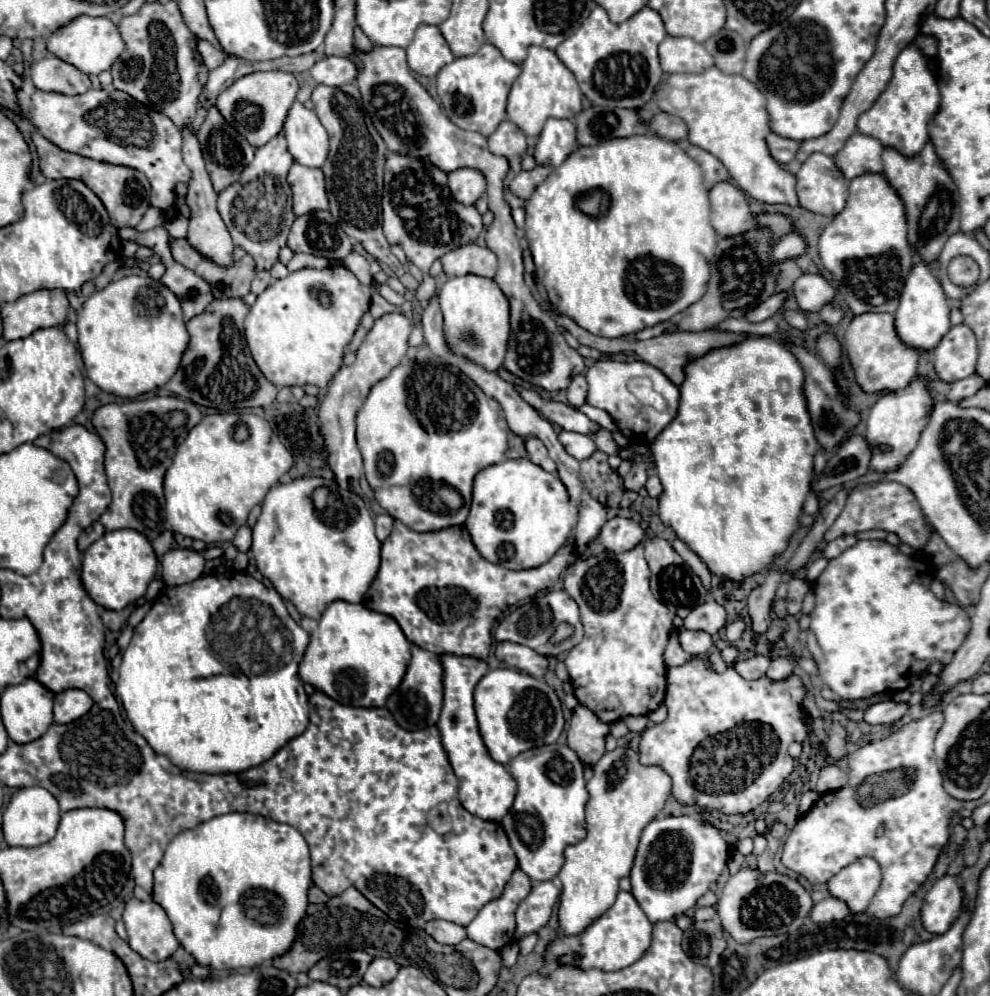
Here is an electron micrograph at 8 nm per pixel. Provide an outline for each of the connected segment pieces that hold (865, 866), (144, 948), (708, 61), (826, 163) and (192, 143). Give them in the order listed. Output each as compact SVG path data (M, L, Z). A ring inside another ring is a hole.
M861 858L841 872L837 872L829 882L829 894L843 900L853 914L865 912L871 898L881 884L881 868L873 858Z
M129 900L123 912L129 946L151 962L163 962L173 956L179 942L171 930L171 922L165 910L149 900Z
M665 36L665 40L659 44L659 60L661 68L667 74L673 72L705 72L711 68L713 56L707 52L707 48L691 38L673 38Z
M811 154L797 172L797 196L805 210L833 218L847 204L849 180L831 156Z
M185 124L181 128L183 134L183 160L185 164L193 170L193 178L189 182L189 192L187 192L187 204L191 206L191 218L189 218L189 234L187 234L187 242L191 244L193 250L197 250L203 258L215 262L217 266L231 266L233 260L233 250L235 244L231 240L231 234L223 222L223 218L219 216L217 208L215 208L215 200L217 200L217 192L211 186L209 174L205 170L205 162L203 162L203 154L201 154L201 144L197 140L197 134L193 130L191 124Z

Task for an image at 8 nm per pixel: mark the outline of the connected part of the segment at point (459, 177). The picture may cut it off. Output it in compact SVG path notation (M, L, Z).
M459 168L449 172L449 190L461 204L475 204L485 194L485 176L475 168Z

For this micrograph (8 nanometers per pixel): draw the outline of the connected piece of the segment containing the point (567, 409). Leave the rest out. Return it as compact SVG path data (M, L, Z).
M517 388L517 392L531 404L535 406L549 422L553 424L559 424L561 428L565 430L571 430L571 432L579 432L579 434L585 434L585 436L593 436L599 426L589 420L585 414L581 414L577 408L573 406L567 406L567 404L561 404L561 402L547 402L543 398L539 398L537 392L533 390L525 390L525 388Z

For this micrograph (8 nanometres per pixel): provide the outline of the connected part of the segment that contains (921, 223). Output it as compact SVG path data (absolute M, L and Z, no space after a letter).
M929 140L923 150L915 156L905 156L895 148L883 150L883 166L885 176L891 186L897 190L901 200L905 202L907 210L907 224L909 224L909 242L913 242L913 250L921 252L921 260L931 262L937 258L949 240L951 234L961 230L959 224L959 192L949 174L943 166L943 160L937 156L933 142Z

